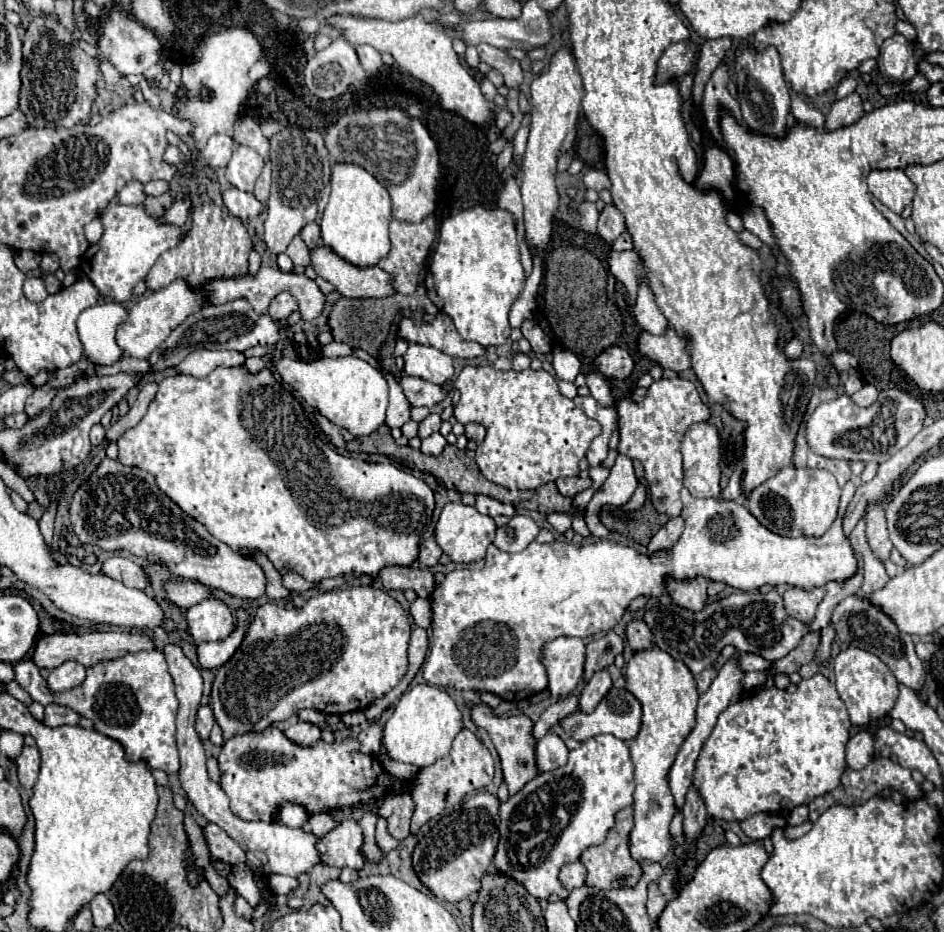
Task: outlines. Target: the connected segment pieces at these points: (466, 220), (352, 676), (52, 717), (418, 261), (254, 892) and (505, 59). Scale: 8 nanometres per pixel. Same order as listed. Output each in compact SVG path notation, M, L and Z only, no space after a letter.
M469 208L443 220L437 250L429 258L425 286L431 302L451 316L465 340L485 348L505 344L511 334L509 310L523 284L515 218L509 210Z
M357 586L357 588L347 588L347 590L331 590L331 592L321 592L317 598L309 598L305 602L303 608L283 608L277 604L263 604L257 608L245 638L241 642L241 646L237 648L237 652L217 670L215 682L213 682L213 710L215 710L215 718L217 724L223 730L223 738L231 738L237 734L245 734L245 732L261 732L267 726L271 726L273 722L279 720L287 720L289 716L297 714L297 710L303 708L315 708L323 714L345 714L345 712L353 712L353 710L365 710L367 706L371 706L377 698L385 696L391 688L395 688L399 684L399 680L405 676L409 662L407 662L407 646L409 646L409 634L411 634L411 624L409 624L409 616L407 612L401 608L401 604L391 598L387 592L373 588L373 586Z
M49 704L45 706L45 718L43 722L47 726L65 726L65 724L77 724L79 722L79 714L67 706L59 706L59 704Z
M433 216L425 218L419 224L407 224L407 222L399 222L399 220L391 220L389 224L389 238L391 238L391 250L387 254L387 258L379 260L377 266L381 266L381 270L385 270L387 274L391 274L393 278L393 288L399 294L413 294L415 288L419 285L419 274L425 266L428 255L430 255L431 244L435 240L435 228L437 222Z
M237 864L231 868L231 876L227 876L231 888L235 888L235 892L239 896L243 896L253 908L257 904L263 902L263 896L261 896L261 890L257 888L255 880L253 880L253 872L245 866L245 864Z
M479 44L477 50L479 50L479 56L481 56L481 62L489 64L491 68L495 68L497 72L503 74L507 88L515 88L515 86L521 84L521 80L523 80L521 66L505 50L489 46L489 44Z

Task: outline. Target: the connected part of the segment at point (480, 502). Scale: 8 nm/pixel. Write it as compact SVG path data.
M477 496L477 502L475 502L475 508L481 512L481 514L487 514L487 516L497 516L497 514L503 514L503 516L515 516L517 510L515 506L509 506L505 502L497 502L495 498L489 498L489 496Z

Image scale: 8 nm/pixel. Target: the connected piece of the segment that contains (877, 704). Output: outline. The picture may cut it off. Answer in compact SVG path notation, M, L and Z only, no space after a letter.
M847 648L837 654L837 658L833 660L833 666L835 666L835 686L839 692L839 698L847 706L851 724L865 726L871 720L879 720L887 712L891 712L899 694L899 682L893 676L893 672L887 668L887 664L881 662L875 654L861 648Z

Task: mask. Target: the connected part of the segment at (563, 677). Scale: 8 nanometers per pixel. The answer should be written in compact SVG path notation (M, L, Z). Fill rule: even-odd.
M557 638L543 648L543 664L549 674L547 688L555 698L557 696L565 698L577 688L579 680L583 678L583 662L585 662L585 642L581 638Z

